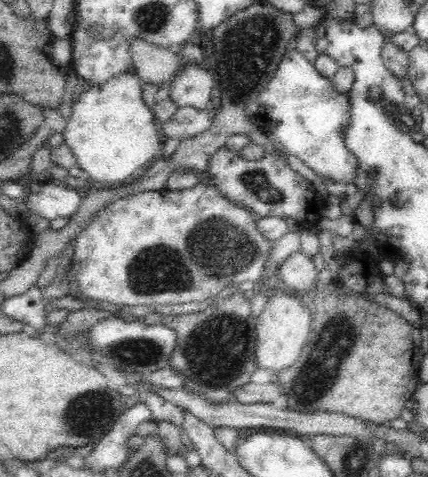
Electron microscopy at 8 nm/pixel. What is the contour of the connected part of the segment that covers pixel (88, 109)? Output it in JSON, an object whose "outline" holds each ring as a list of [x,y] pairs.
{"outline":[[[134,70],[113,76],[101,85],[90,84],[88,90],[81,93],[73,102],[72,113],[67,119],[62,135],[76,157],[76,164],[91,185],[126,184],[150,166],[154,159],[160,158],[163,150],[163,137],[159,125],[153,110],[146,107],[142,101],[142,83]]]}

